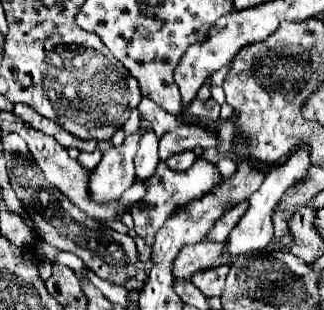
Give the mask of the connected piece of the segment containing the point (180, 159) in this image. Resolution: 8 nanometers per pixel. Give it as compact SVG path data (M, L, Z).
M187 150L187 152L175 154L173 158L169 158L169 160L167 160L167 164L169 164L173 170L179 170L179 172L183 172L183 170L191 168L191 164L193 164L195 160L197 160L197 154L195 154L193 150Z

